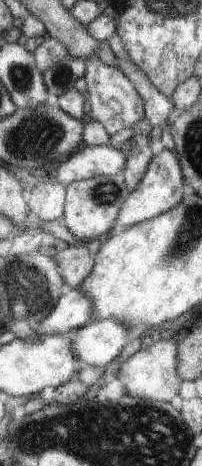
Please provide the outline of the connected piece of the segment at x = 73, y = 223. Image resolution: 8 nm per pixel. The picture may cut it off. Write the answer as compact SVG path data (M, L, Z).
M120 172L70 182L64 188L63 226L71 232L75 239L84 242L96 239L111 228L111 222L115 220L119 206L125 200L127 193L128 190Z

